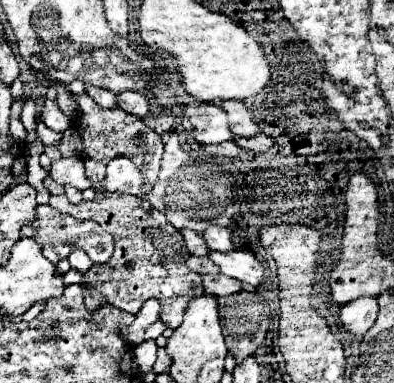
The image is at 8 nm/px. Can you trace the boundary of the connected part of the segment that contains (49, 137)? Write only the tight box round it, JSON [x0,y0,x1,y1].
[37,120,61,146]

